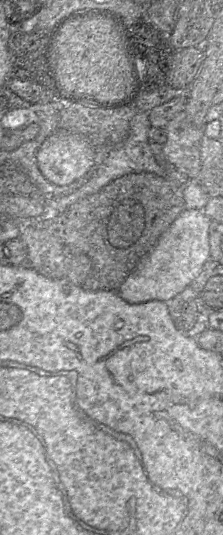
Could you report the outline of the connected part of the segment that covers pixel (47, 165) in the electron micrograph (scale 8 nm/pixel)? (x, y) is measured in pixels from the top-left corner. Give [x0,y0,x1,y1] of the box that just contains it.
[37,130,96,186]

